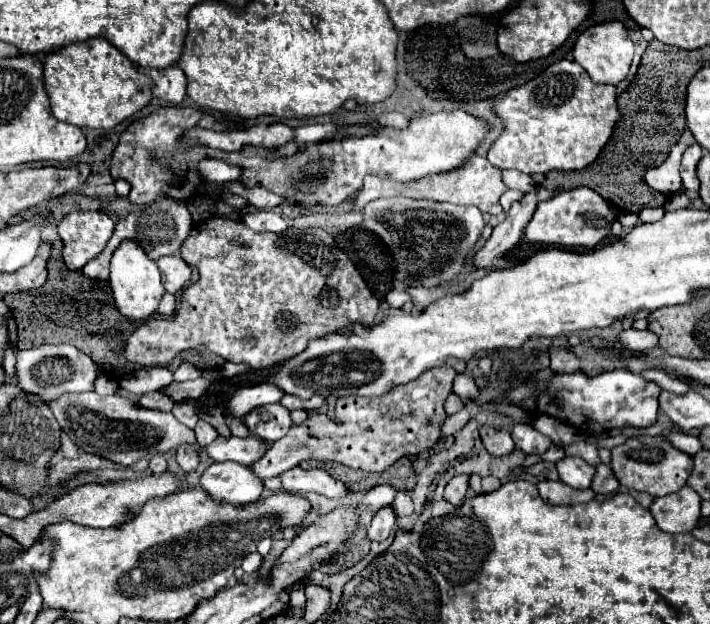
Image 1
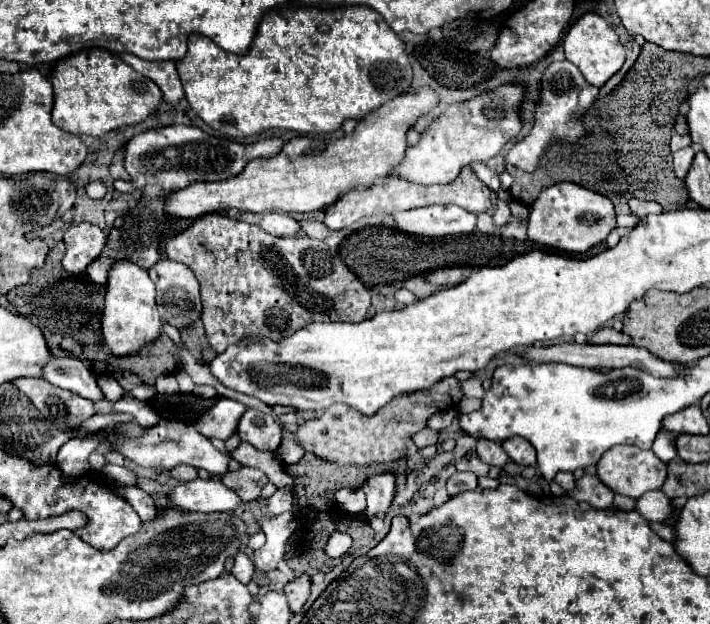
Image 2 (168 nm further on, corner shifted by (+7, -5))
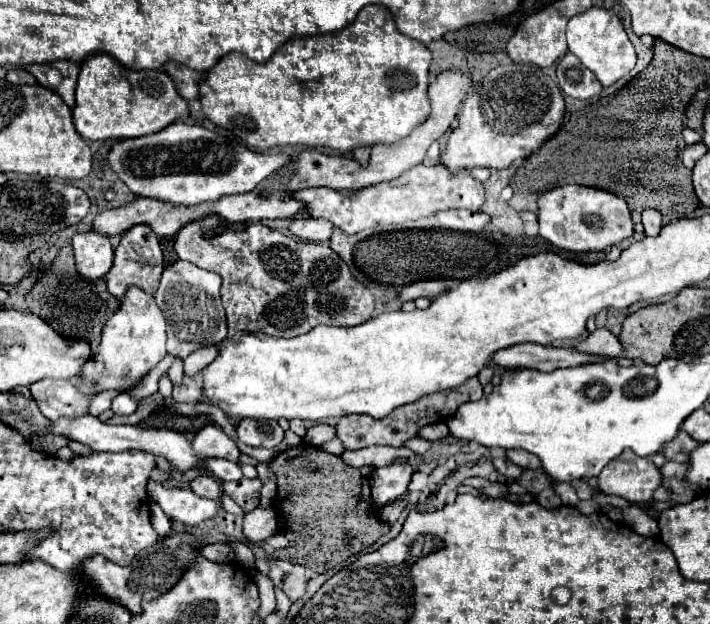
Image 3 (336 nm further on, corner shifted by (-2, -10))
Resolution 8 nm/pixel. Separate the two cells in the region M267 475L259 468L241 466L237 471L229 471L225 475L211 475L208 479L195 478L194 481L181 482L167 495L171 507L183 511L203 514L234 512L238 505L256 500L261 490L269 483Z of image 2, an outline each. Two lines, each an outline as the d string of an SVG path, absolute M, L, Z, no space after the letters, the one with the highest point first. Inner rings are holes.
M241 466L237 471L225 473L221 476L221 481L236 491L241 502L245 504L258 499L263 487L270 482L261 469L249 466Z
M220 475L181 482L167 495L171 507L203 514L234 512L241 505L239 494L224 485Z

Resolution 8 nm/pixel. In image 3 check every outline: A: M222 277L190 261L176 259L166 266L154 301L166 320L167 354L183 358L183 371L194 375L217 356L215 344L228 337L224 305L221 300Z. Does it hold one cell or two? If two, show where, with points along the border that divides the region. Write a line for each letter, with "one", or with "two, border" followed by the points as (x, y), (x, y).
A: two, border (214, 347), (210, 345), (198, 348), (190, 352), (183, 359)

